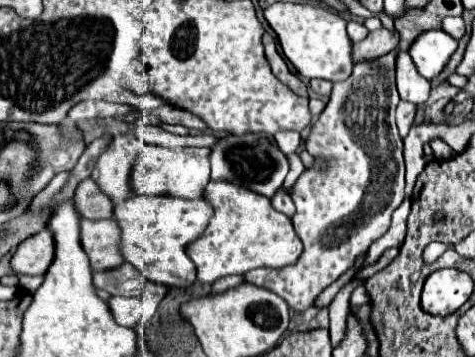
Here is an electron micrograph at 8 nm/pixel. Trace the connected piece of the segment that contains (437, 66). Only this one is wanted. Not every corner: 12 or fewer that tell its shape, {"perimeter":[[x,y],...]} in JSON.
{"perimeter":[[443,31],[421,33],[409,47],[425,79],[441,73],[457,41]]}

